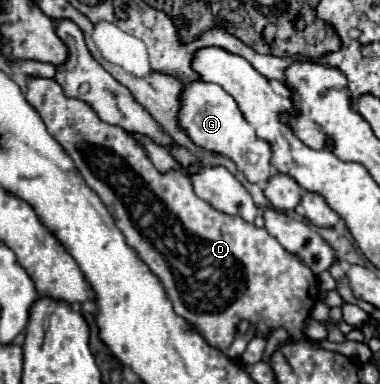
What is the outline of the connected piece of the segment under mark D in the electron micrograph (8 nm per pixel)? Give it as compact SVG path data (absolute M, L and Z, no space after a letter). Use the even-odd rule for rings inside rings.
M29 78L27 102L43 118L47 132L73 158L83 180L101 198L139 260L161 280L175 314L185 318L207 344L225 352L235 338L239 320L255 324L257 336L279 326L287 328L293 340L303 336L307 306L319 294L317 276L303 268L265 228L215 210L193 192L191 180L183 172L159 172L131 132L103 124L87 102L65 96L63 86L55 80Z

